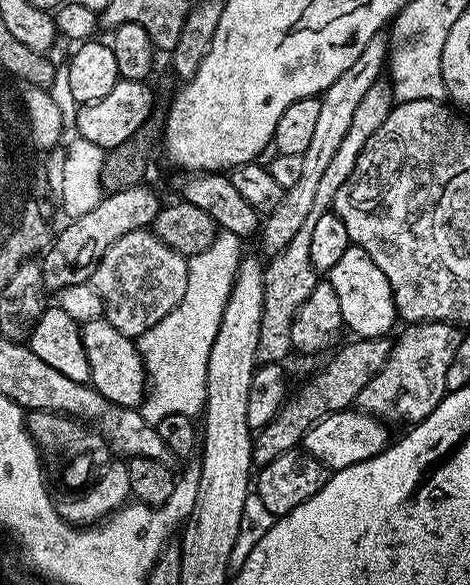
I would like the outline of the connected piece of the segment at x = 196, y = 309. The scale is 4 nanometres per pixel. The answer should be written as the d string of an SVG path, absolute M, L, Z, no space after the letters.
M219 230L213 242L200 254L187 259L188 282L184 298L179 305L152 326L136 340L137 350L142 356L145 368L145 383L148 391L140 405L142 416L149 424L158 425L168 414L184 414L191 418L203 415L206 406L206 375L208 374L208 354L212 354L212 342L216 342L216 330L220 330L220 318L224 318L224 306L228 304L228 294L232 294L234 279L244 255L243 237Z

